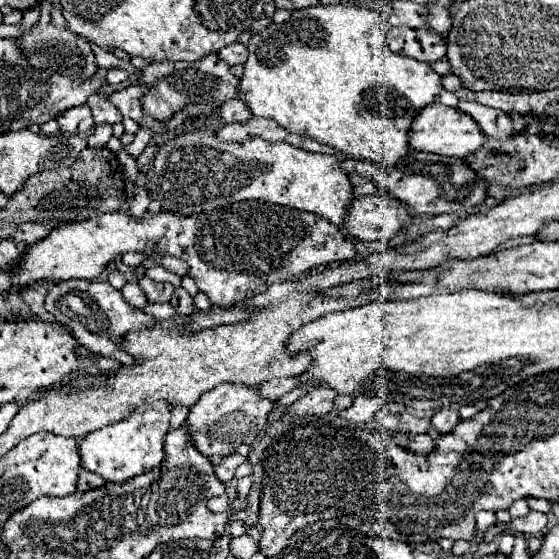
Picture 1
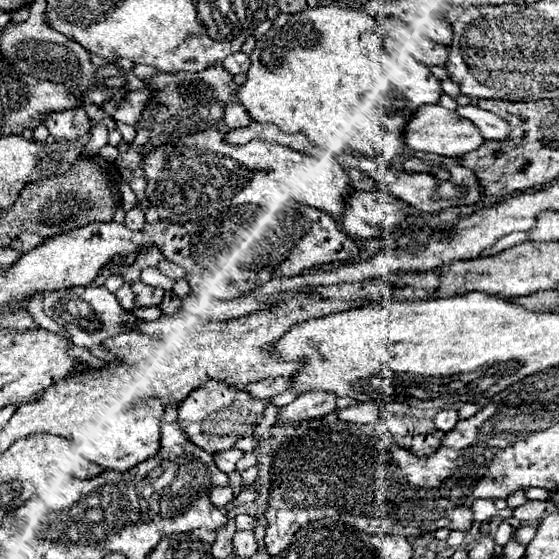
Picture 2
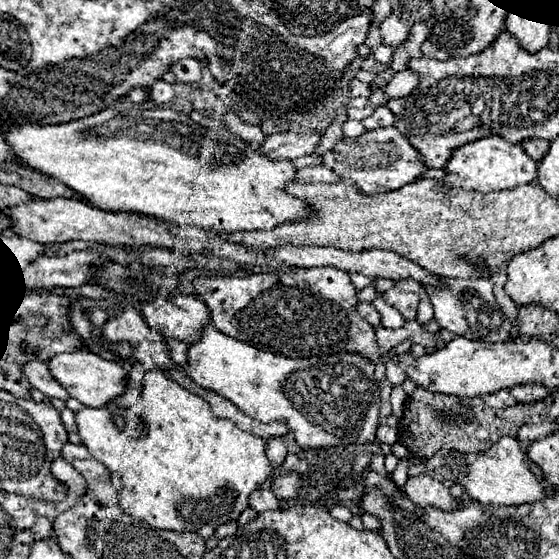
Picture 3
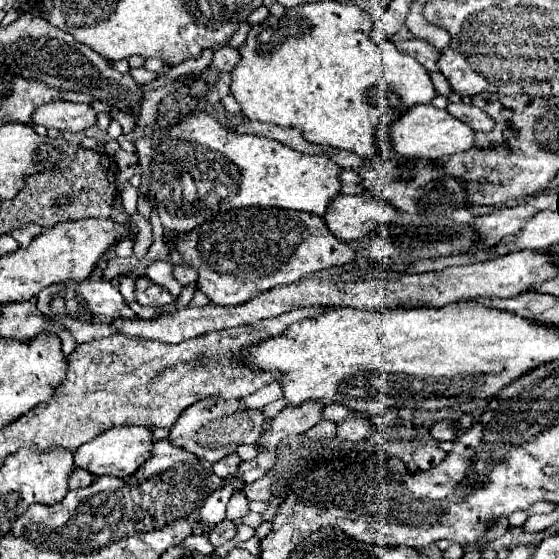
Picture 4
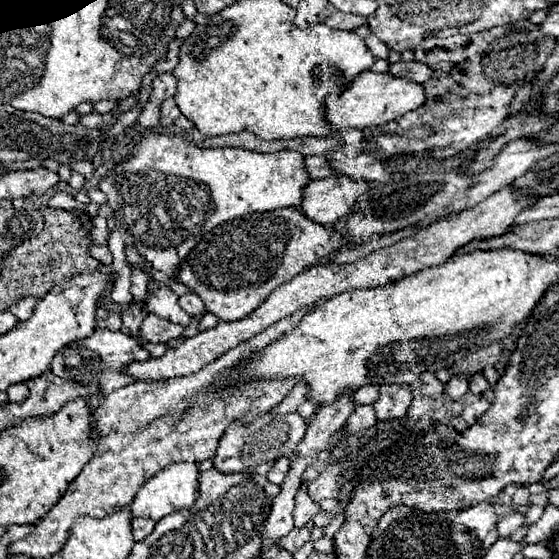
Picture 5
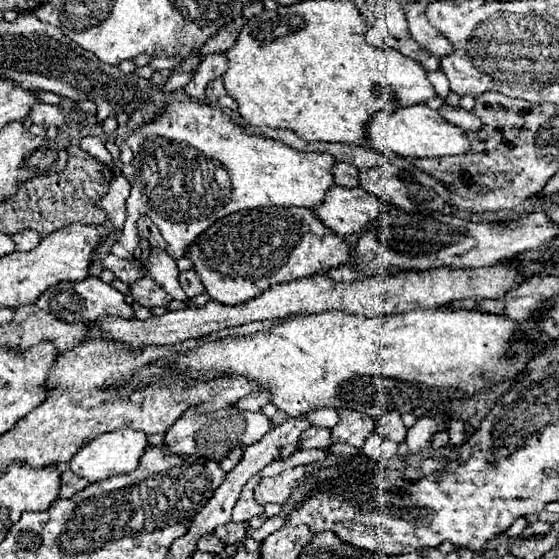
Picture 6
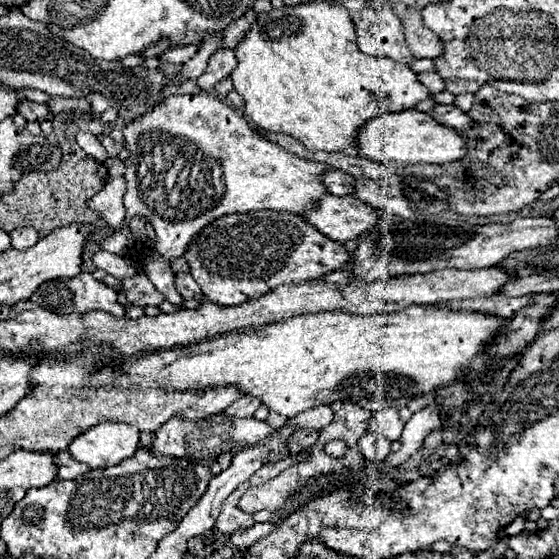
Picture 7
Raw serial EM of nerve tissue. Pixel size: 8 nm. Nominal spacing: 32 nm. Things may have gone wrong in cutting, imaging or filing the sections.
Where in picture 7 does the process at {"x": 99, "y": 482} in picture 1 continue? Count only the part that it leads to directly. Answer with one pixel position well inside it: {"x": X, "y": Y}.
{"x": 68, "y": 468}

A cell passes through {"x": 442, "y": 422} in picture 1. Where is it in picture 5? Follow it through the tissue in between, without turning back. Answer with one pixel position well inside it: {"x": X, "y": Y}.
{"x": 479, "y": 383}

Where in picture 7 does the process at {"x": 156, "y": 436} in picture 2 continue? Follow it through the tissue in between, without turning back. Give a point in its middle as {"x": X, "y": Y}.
{"x": 115, "y": 442}

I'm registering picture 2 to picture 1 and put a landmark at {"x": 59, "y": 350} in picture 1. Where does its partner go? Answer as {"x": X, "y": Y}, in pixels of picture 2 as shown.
{"x": 59, "y": 352}

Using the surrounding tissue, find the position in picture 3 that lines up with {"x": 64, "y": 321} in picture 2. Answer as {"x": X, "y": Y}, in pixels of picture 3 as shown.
{"x": 493, "y": 309}

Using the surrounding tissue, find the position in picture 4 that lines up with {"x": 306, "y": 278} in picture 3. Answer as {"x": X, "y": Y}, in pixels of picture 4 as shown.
{"x": 248, "y": 288}

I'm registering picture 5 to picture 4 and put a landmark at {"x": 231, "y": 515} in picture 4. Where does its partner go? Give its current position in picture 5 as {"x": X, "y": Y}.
{"x": 299, "y": 519}

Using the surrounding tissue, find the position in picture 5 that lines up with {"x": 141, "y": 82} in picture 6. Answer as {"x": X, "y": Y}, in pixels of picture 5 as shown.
{"x": 94, "y": 127}

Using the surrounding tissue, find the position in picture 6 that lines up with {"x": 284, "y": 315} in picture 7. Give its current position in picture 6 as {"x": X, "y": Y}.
{"x": 283, "y": 315}

